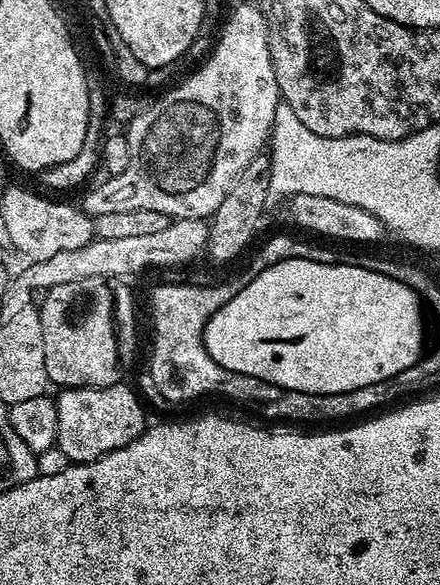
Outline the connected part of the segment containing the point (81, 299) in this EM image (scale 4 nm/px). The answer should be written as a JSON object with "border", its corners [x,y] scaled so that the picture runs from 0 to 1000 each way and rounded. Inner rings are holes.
{"border":[[[195,474],[123,487],[89,513],[95,549],[95,590],[105,597],[105,638],[111,656],[148,662],[239,662],[275,653],[282,632],[300,621],[309,600],[309,532],[300,526],[300,497],[270,477]]]}

